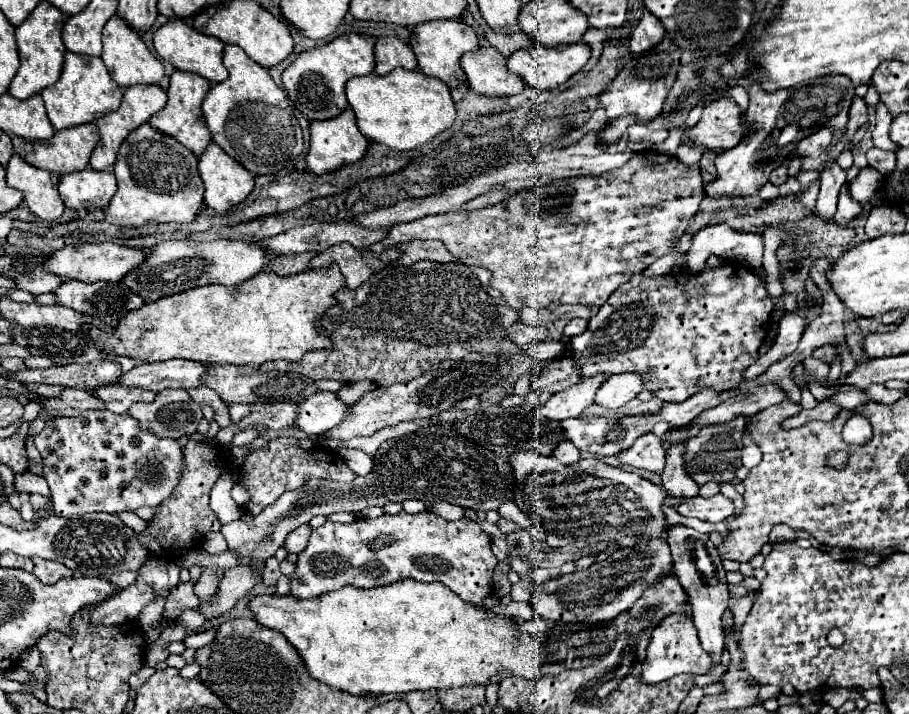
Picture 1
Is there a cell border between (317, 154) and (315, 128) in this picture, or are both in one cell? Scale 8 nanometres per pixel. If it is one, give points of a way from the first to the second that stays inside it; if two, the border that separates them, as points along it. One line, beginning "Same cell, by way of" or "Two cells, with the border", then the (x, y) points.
Same cell, by way of (318, 141)

